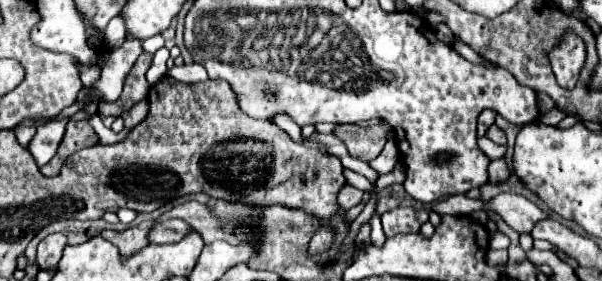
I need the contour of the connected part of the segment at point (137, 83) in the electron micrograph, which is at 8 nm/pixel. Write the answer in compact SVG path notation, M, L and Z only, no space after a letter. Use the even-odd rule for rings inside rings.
M142 53L136 59L134 67L130 69L130 73L124 79L122 95L116 101L102 103L100 105L100 115L122 115L124 111L128 111L132 105L136 105L138 101L142 101L148 95L150 85L148 85L144 75L146 75L150 63L152 63L152 55L148 55L148 53Z

